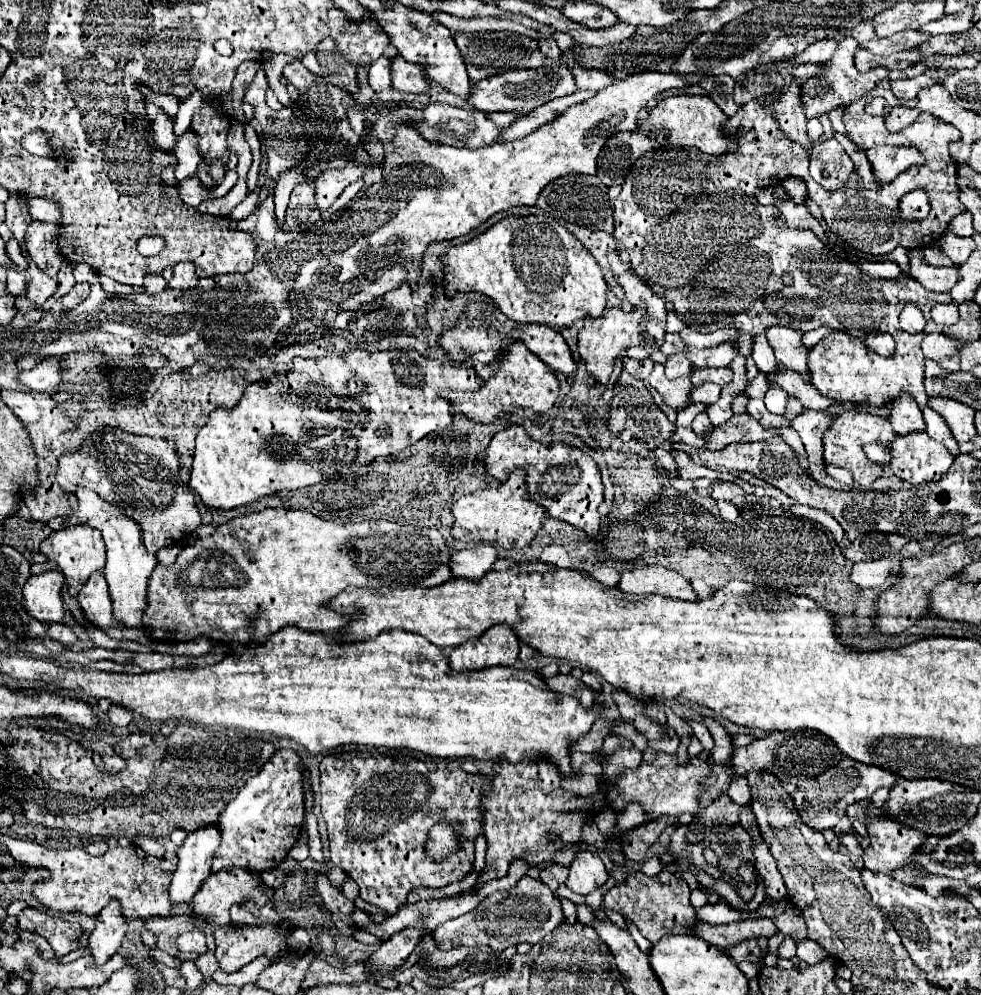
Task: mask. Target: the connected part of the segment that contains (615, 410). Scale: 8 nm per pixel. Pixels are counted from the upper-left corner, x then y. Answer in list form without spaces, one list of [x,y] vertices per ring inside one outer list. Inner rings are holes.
[[[622,372],[620,380],[614,384],[614,396],[612,396],[612,404],[608,408],[608,428],[614,434],[622,432],[622,430],[630,430],[632,436],[640,438],[640,442],[648,444],[650,448],[658,448],[658,446],[662,446],[662,440],[668,440],[668,434],[674,428],[674,424],[670,424],[668,418],[662,414],[662,410],[654,404],[644,382],[632,378],[628,372]]]

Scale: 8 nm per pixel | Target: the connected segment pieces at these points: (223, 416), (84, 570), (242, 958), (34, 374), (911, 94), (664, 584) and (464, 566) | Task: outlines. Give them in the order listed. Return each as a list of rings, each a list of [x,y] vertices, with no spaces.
[[[252,382],[244,390],[242,400],[234,408],[218,406],[206,426],[200,428],[196,436],[194,462],[190,472],[190,490],[202,498],[206,506],[212,508],[236,508],[246,506],[254,500],[270,496],[272,492],[304,488],[322,482],[322,478],[312,478],[312,474],[330,474],[330,466],[336,470],[336,462],[322,462],[326,452],[314,452],[310,446],[302,446],[302,426],[298,426],[298,418],[306,418],[302,412],[296,412],[294,402],[290,398],[282,398],[278,390],[274,390],[274,382]]]
[[[66,526],[66,528],[50,534],[40,544],[40,552],[44,556],[48,556],[48,560],[56,562],[58,568],[64,572],[70,596],[76,596],[86,584],[88,576],[92,572],[96,572],[96,570],[102,570],[104,562],[106,562],[106,550],[104,550],[104,542],[102,542],[100,530],[94,530],[92,526]]]
[[[250,926],[242,932],[220,928],[214,932],[214,938],[216,960],[222,972],[236,972],[258,956],[268,956],[270,960],[274,960],[286,948],[282,940],[284,932],[276,932],[274,926]]]
[[[50,356],[40,360],[32,370],[26,370],[18,376],[20,382],[26,384],[30,390],[42,392],[62,390],[62,374],[58,374],[58,358],[60,356]]]
[[[922,74],[909,80],[891,81],[891,89],[894,95],[901,100],[910,101],[917,97],[920,89],[936,84],[933,79],[927,79],[927,75]]]
[[[658,564],[620,572],[618,588],[626,594],[660,594],[678,600],[696,600],[696,592],[684,576]]]
[[[480,544],[468,550],[460,550],[452,554],[450,570],[454,576],[460,578],[482,578],[486,572],[494,568],[494,562],[498,560],[498,552],[490,544]]]

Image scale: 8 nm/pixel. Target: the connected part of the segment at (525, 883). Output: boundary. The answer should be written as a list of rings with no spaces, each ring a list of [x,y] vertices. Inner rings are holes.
[[[524,876],[518,886],[512,890],[502,890],[490,894],[474,910],[446,924],[440,924],[434,930],[434,938],[442,948],[450,946],[490,946],[494,952],[502,952],[508,946],[518,946],[520,942],[536,944],[554,928],[566,922],[566,916],[560,906],[560,898],[540,880]]]

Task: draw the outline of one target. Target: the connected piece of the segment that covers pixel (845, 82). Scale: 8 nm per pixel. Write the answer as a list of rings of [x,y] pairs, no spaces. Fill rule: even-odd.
[[[844,38],[838,44],[838,48],[836,48],[832,60],[828,62],[826,70],[802,84],[802,102],[806,106],[806,118],[814,118],[814,116],[820,116],[820,114],[826,114],[826,112],[830,112],[828,114],[830,120],[844,118],[846,106],[840,106],[840,104],[850,104],[850,102],[858,100],[860,96],[870,92],[876,84],[880,84],[888,76],[888,68],[882,68],[882,66],[872,68],[870,72],[864,72],[864,74],[858,72],[856,64],[854,64],[854,50],[856,50],[856,40],[854,38]],[[836,106],[840,106],[840,108],[832,110]]]

